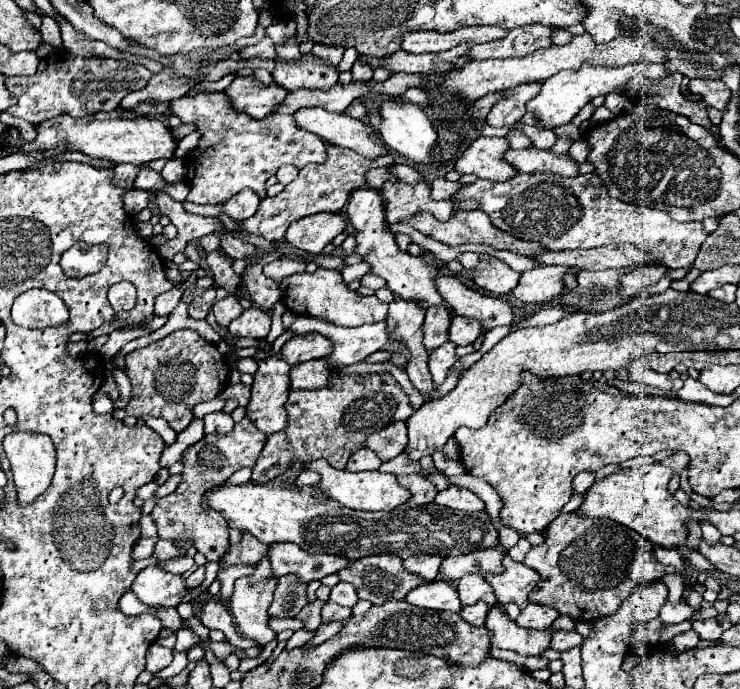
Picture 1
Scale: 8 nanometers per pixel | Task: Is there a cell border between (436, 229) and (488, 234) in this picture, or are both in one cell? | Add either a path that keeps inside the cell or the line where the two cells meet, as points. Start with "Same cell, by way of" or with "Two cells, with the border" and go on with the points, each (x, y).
Same cell, by way of (464, 230)

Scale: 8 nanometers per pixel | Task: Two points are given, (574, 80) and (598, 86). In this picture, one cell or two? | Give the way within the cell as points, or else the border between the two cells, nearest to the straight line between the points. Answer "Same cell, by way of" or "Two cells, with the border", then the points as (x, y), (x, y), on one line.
Same cell, by way of (587, 81)

